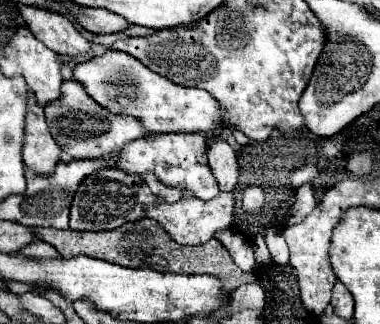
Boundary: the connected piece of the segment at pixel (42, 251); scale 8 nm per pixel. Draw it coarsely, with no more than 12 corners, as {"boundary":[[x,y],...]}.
{"boundary":[[37,240],[21,248],[19,256],[57,258],[51,244]]}

